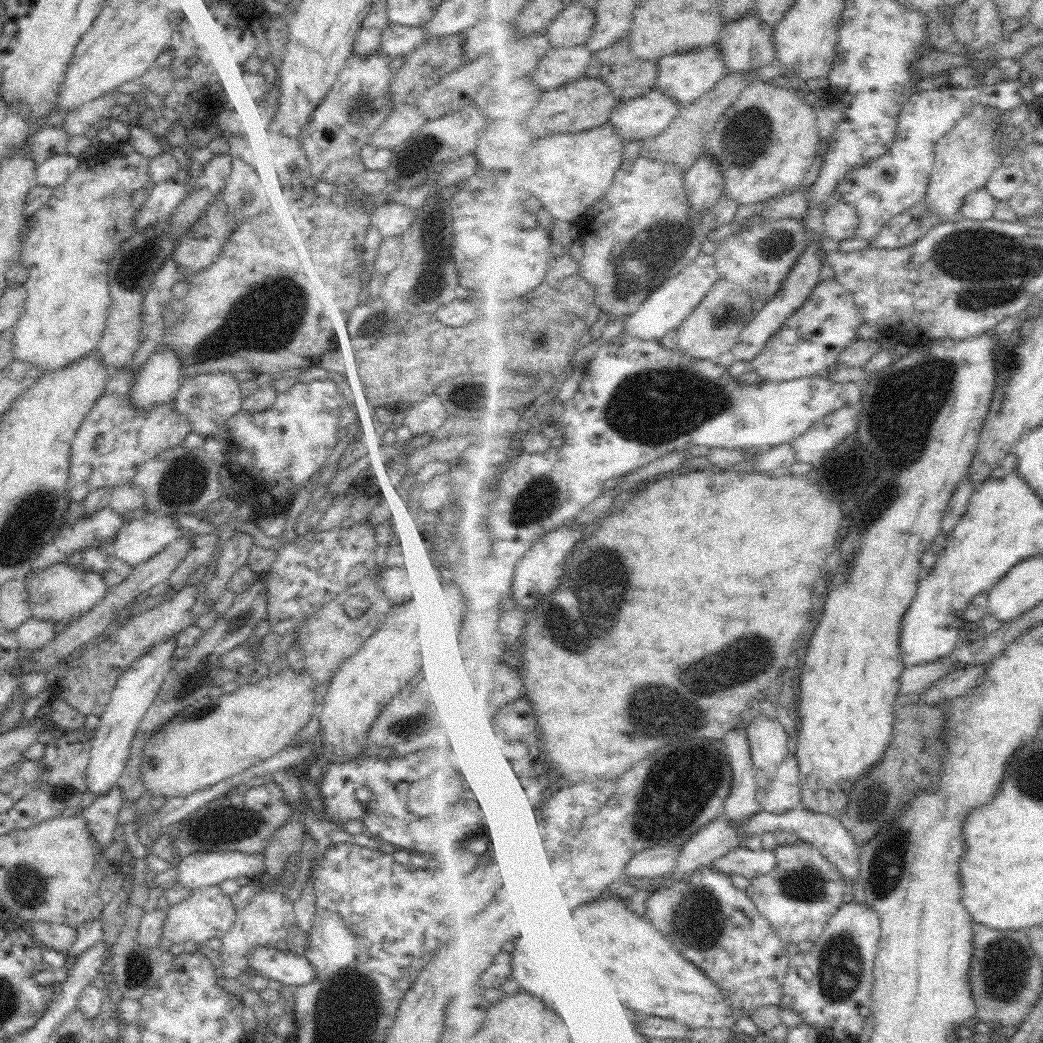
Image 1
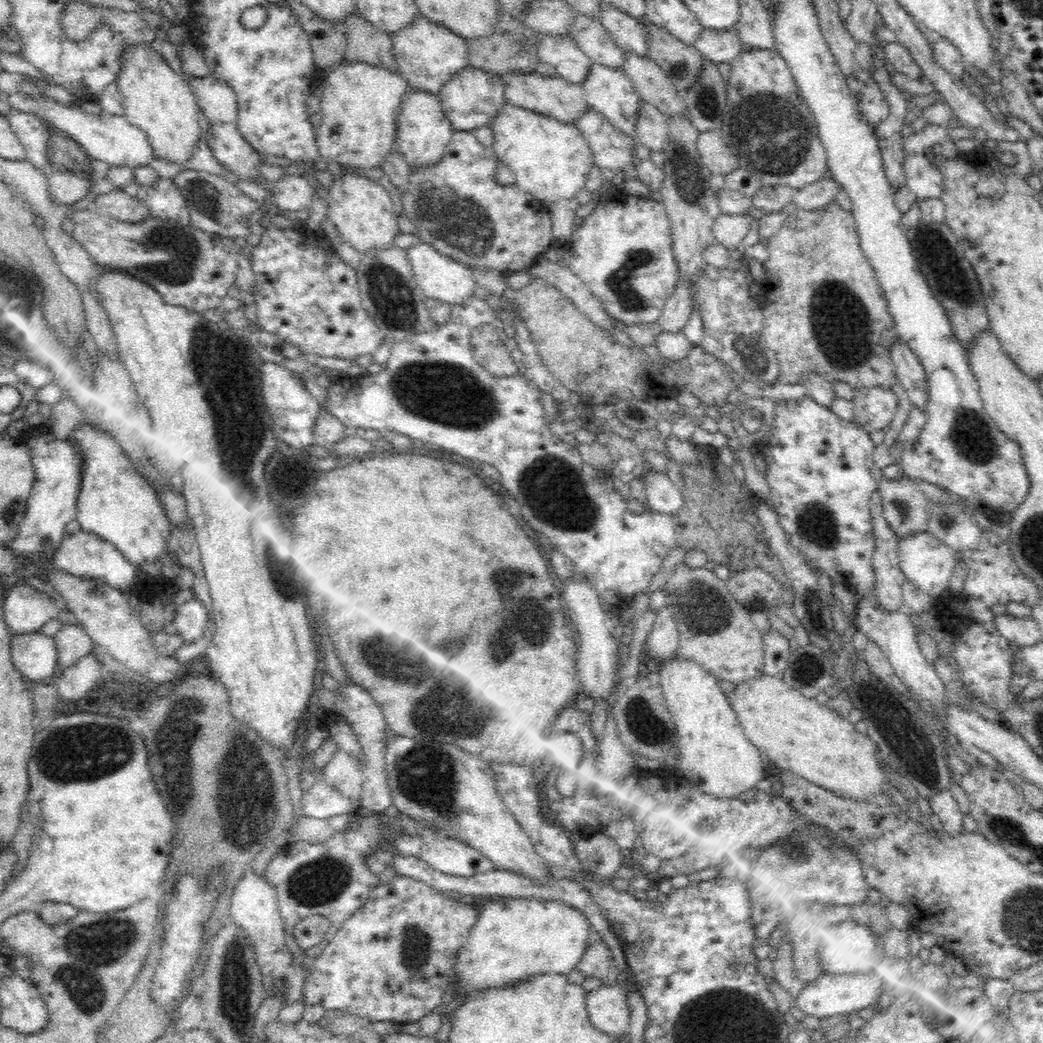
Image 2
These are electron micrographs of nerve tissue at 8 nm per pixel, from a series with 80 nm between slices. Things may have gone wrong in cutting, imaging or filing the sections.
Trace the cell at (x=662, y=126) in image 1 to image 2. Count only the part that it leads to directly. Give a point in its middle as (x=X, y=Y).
(x=471, y=100)

